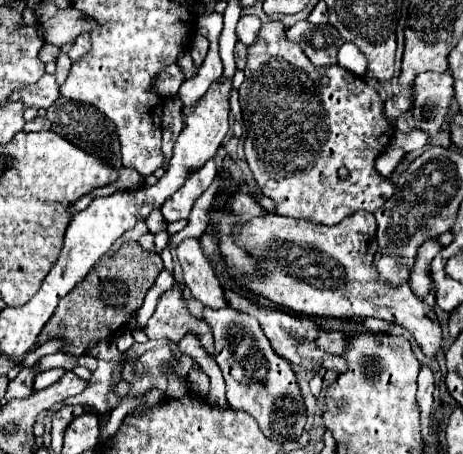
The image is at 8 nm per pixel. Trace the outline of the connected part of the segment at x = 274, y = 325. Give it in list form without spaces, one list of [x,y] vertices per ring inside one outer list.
[[[225,291],[225,299],[227,299],[227,303],[231,303],[233,309],[237,309],[237,311],[241,311],[241,313],[253,315],[253,317],[259,321],[259,325],[261,325],[265,337],[269,339],[273,351],[275,351],[277,355],[281,355],[283,359],[287,359],[289,363],[295,363],[295,365],[299,365],[299,367],[303,367],[303,369],[307,369],[307,371],[313,371],[313,373],[319,373],[319,371],[323,369],[323,371],[335,371],[337,375],[341,375],[341,371],[345,371],[345,359],[335,357],[335,355],[331,355],[331,353],[325,353],[325,351],[321,351],[321,349],[315,345],[315,339],[317,339],[319,329],[321,329],[315,321],[311,321],[311,319],[309,319],[309,321],[299,321],[297,317],[293,317],[293,315],[289,315],[289,313],[283,313],[283,311],[261,309],[261,307],[257,307],[255,303],[251,303],[249,299],[241,297],[241,295],[235,293],[235,291]]]

